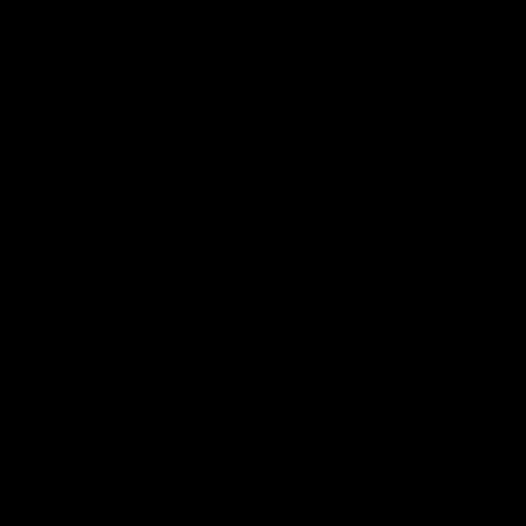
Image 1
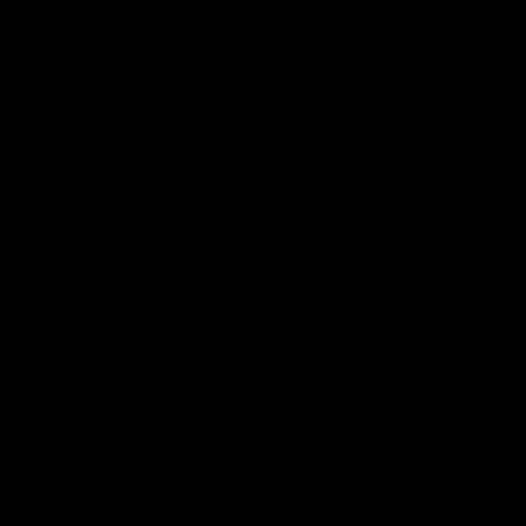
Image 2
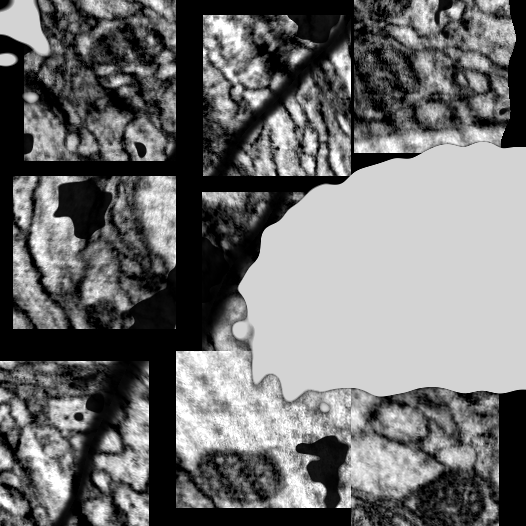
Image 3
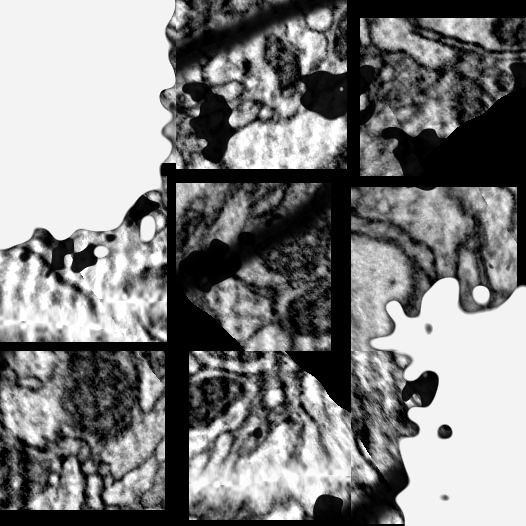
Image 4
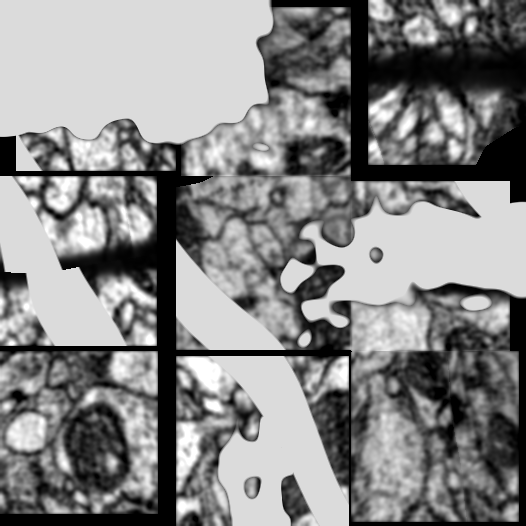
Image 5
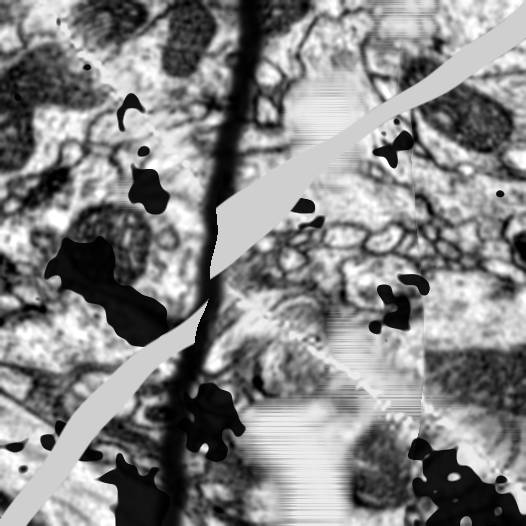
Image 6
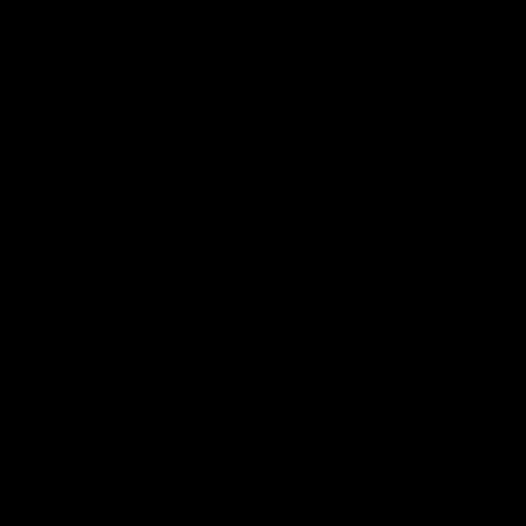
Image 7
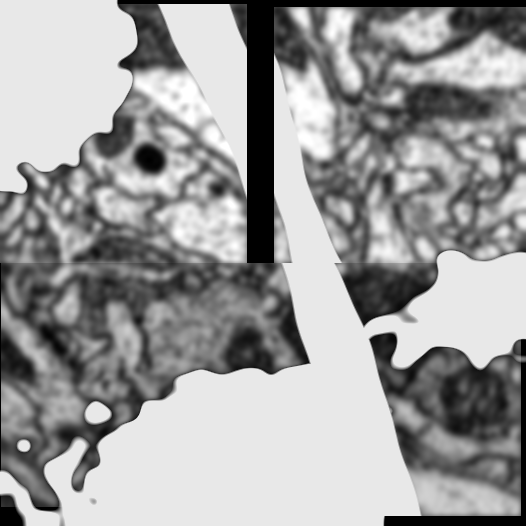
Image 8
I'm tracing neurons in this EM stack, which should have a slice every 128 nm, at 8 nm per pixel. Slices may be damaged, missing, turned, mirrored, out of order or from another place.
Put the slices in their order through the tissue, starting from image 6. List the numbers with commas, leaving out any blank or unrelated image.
6, 5, 4, 8, 3

